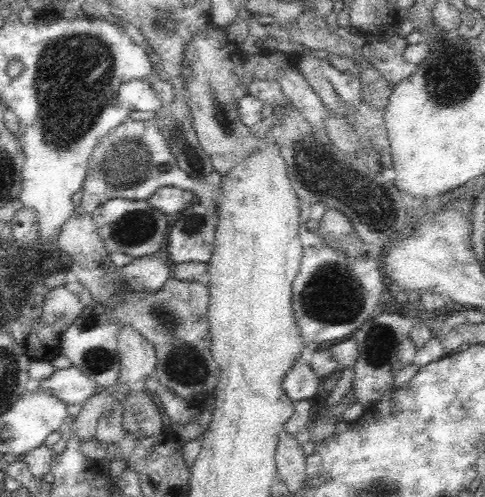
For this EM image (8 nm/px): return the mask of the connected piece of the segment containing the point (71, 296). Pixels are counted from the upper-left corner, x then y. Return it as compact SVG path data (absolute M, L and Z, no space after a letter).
M60 285L46 293L41 319L55 332L63 333L80 316L82 309L80 299L65 285Z

